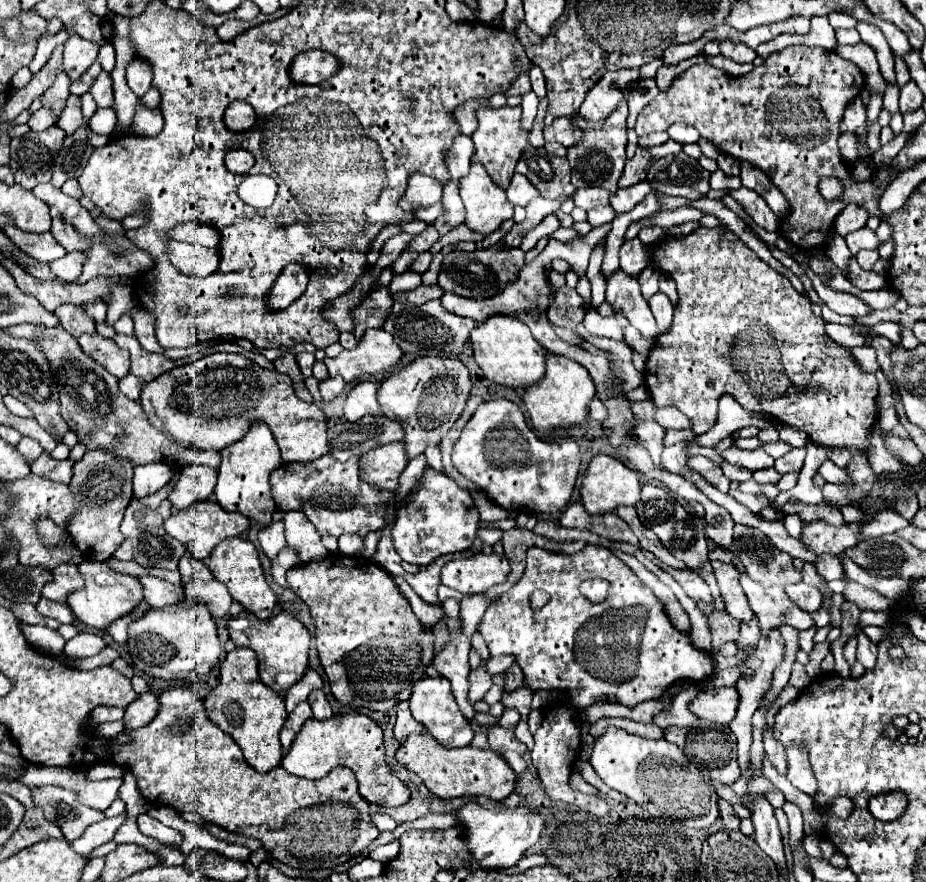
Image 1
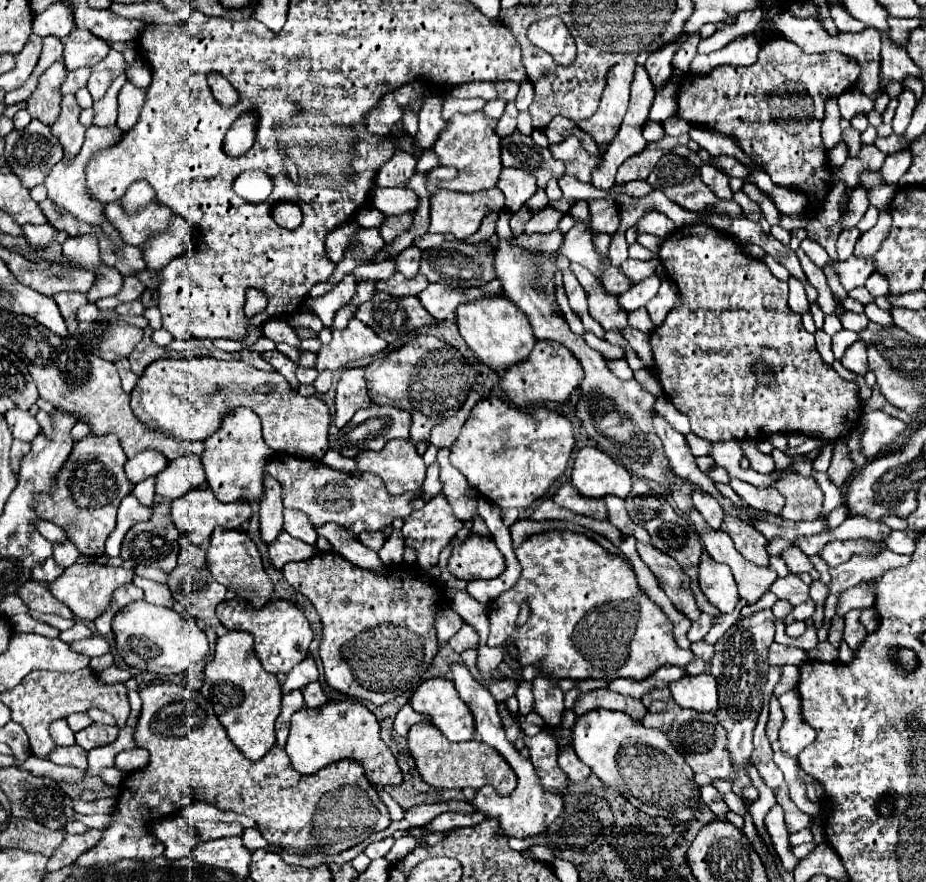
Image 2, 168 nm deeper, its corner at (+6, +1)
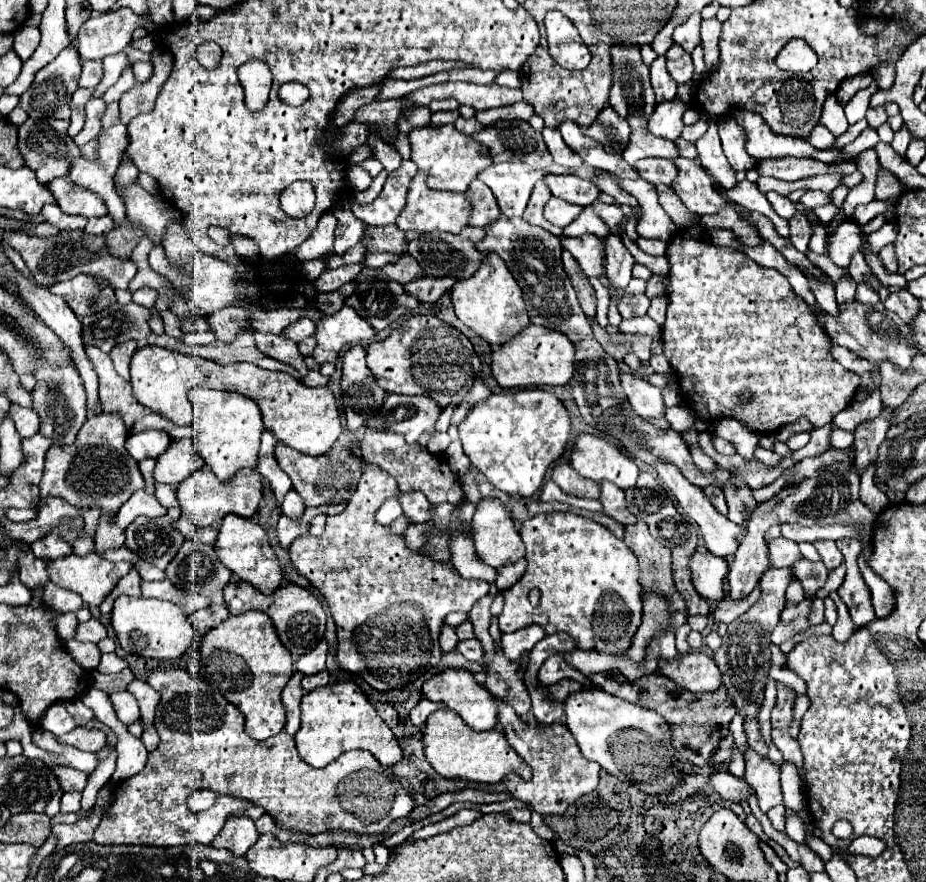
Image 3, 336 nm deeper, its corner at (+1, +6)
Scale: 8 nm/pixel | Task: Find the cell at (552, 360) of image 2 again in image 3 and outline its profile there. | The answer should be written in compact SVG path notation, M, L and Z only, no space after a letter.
M531 324L527 330L519 332L517 338L503 346L493 348L493 376L503 388L539 388L539 386L563 386L573 378L575 348L555 330Z

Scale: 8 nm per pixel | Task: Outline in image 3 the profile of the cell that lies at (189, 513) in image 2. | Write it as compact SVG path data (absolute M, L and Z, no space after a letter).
M205 466L201 470L195 470L179 488L177 488L177 500L181 506L181 512L191 518L191 522L197 528L207 528L223 520L227 514L237 514L243 518L249 518L255 514L259 500L261 500L261 478L257 470L241 470L235 474L235 478L227 484L219 482L215 474Z

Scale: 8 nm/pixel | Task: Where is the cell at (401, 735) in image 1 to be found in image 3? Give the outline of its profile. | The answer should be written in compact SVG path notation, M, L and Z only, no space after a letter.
M421 698L421 702L419 702L411 712L409 712L409 718L411 718L411 722L413 722L417 728L421 728L421 726L425 724L427 716L429 716L431 712L439 710L439 708L443 708L441 702L431 702L431 700Z

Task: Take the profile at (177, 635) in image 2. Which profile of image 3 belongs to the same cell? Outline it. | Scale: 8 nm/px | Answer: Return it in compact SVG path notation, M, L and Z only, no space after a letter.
M119 596L113 604L111 626L117 634L121 648L127 654L137 654L137 656L155 658L155 660L181 658L195 640L195 630L187 620L187 616L181 612L181 608L157 598Z

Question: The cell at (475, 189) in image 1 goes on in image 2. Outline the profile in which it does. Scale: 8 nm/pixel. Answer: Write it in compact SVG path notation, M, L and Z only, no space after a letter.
M434 167L426 173L426 189L430 195L430 227L428 227L430 233L450 233L458 241L464 241L466 237L478 231L482 217L490 209L500 211L502 207L502 193L496 187L480 191L480 193L454 193L454 191L438 189L436 183L440 179L454 179L454 171L450 171L448 167Z

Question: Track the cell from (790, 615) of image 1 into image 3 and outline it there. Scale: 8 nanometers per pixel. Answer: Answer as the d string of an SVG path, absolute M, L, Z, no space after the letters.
M657 462L657 464L655 464L655 470L657 470L659 478L663 480L665 488L675 496L675 500L677 500L681 512L687 514L689 518L693 518L693 520L699 524L707 550L713 552L715 556L721 556L721 558L735 556L735 552L737 552L737 548L739 548L741 528L739 528L735 522L731 522L727 516L721 516L721 514L713 508L713 504L707 500L707 496L703 494L703 490L697 488L697 486L693 486L691 482L687 482L687 478L685 478L673 464L661 464L661 462Z

